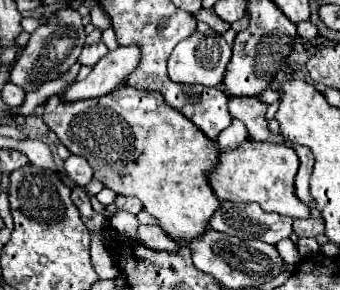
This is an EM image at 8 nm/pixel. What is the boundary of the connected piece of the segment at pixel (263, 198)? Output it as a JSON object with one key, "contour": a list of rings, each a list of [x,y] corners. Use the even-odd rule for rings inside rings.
{"contour":[[[244,140],[234,150],[220,150],[220,164],[206,172],[206,180],[218,200],[230,202],[258,202],[264,212],[278,212],[290,218],[308,218],[310,208],[294,194],[294,176],[298,170],[298,156],[292,146],[274,142]]]}

